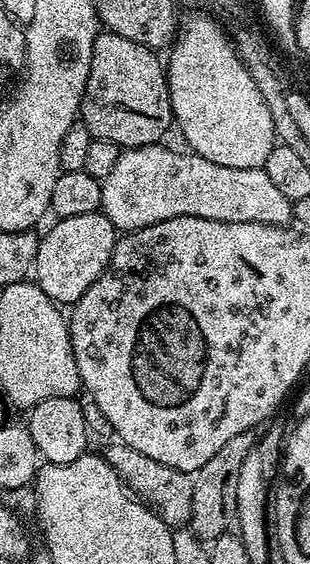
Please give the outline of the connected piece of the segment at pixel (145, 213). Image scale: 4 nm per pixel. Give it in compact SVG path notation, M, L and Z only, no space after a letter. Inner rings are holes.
M150 143L147 147L120 150L113 169L102 179L101 210L109 221L113 221L116 232L136 231L173 217L201 217L209 221L278 227L292 222L291 199L273 186L262 167L229 169L229 165L213 165L213 161L205 161L200 155L182 155L163 146Z

